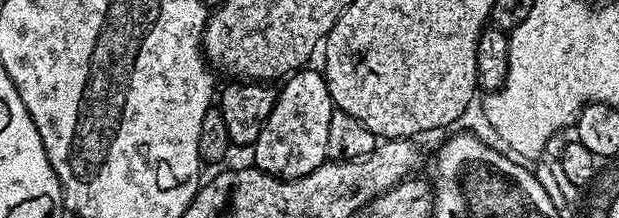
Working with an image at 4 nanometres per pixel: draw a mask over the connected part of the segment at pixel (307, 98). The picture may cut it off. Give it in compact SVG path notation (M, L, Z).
M298 70L280 85L275 106L259 138L251 146L252 163L268 176L297 180L326 163L327 130L335 109L324 75L320 71L309 71Z

